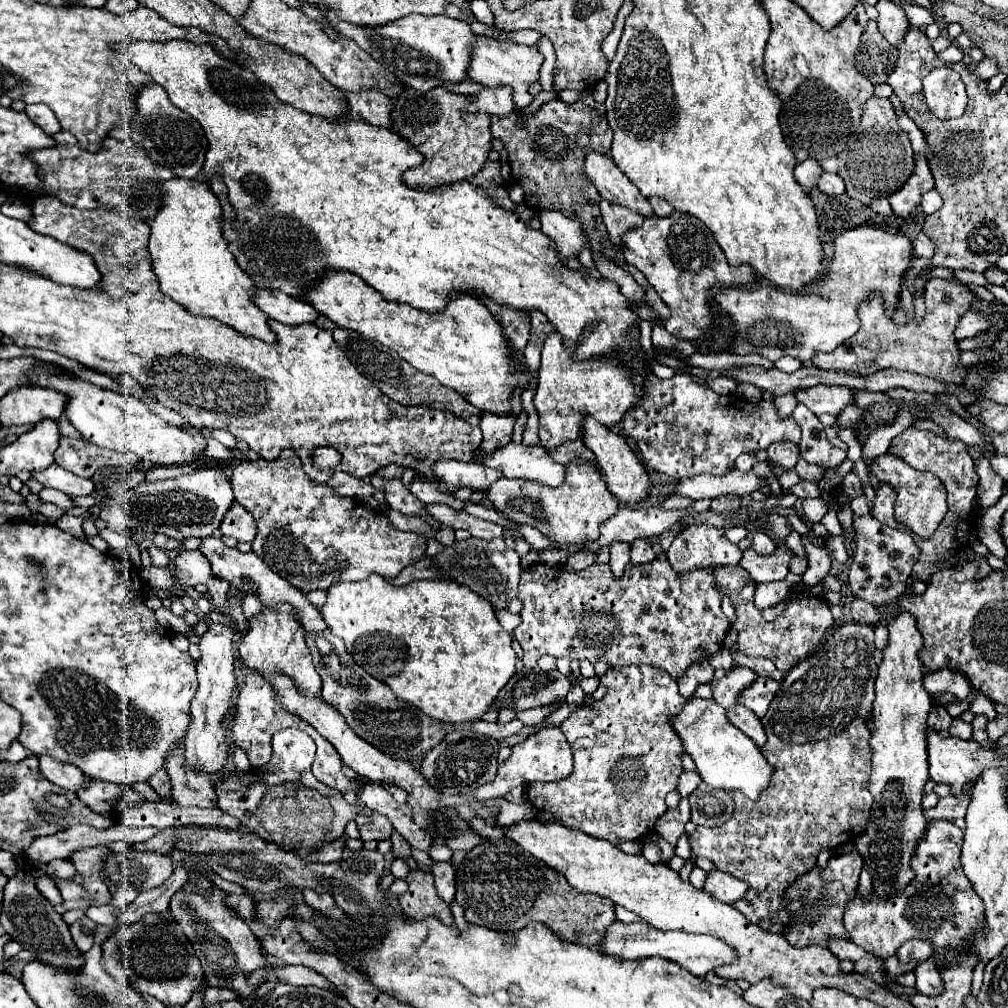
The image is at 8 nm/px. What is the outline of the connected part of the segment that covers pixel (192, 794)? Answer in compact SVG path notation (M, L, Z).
M179 745L163 765L171 777L175 803L183 807L215 807L215 789L209 775L187 769L183 759L183 745Z

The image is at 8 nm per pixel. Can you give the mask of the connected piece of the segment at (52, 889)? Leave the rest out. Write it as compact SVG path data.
M39 877L39 879L35 879L35 885L37 885L39 893L43 893L53 905L63 903L63 897L61 897L61 893L59 893L59 889L51 877Z

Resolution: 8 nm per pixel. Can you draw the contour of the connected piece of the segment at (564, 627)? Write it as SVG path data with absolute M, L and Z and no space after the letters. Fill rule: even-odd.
M657 555L655 561L645 565L629 563L623 579L613 579L609 565L591 565L577 573L565 565L549 567L537 563L521 571L519 599L523 601L523 621L515 629L515 639L523 647L525 667L535 667L541 655L589 659L591 663L605 659L611 667L647 663L665 669L677 681L691 663L717 653L729 629L729 619L721 611L721 593L713 585L713 571L677 573L665 555Z

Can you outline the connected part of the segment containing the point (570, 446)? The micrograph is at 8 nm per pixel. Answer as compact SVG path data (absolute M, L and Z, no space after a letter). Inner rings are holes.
M565 441L563 445L559 445L555 451L549 451L549 455L557 461L557 463L571 463L573 459L583 459L583 461L593 461L597 463L595 455L583 445L583 441Z

